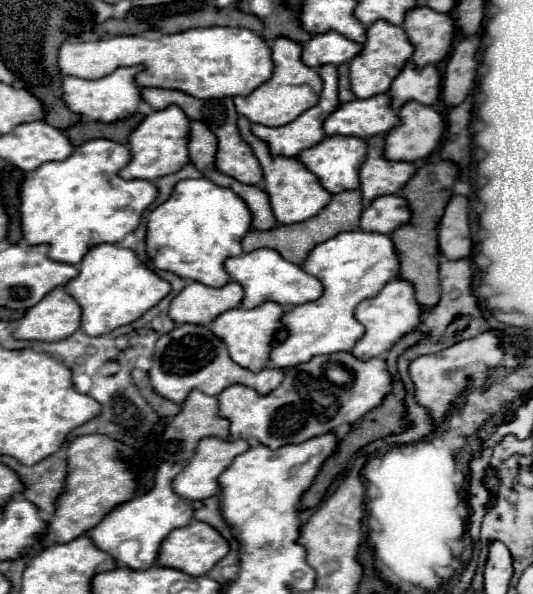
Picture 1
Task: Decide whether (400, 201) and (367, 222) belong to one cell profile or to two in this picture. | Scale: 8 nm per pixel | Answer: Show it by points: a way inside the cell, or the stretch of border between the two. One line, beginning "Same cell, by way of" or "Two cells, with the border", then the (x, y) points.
Same cell, by way of (388, 208), (378, 222)

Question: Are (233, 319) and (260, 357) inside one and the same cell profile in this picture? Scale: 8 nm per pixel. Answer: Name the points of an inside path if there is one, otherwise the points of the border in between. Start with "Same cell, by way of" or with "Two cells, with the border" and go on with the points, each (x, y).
Same cell, by way of (240, 326), (256, 336), (259, 354)

